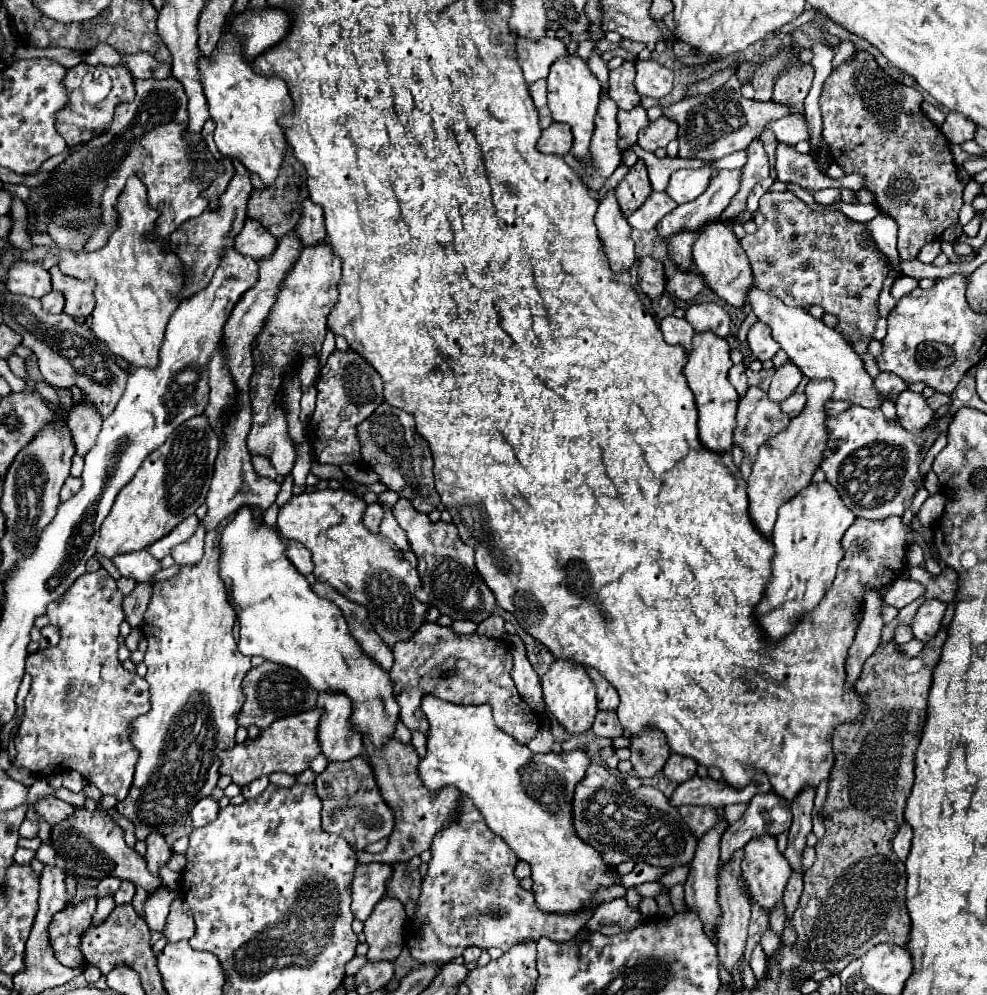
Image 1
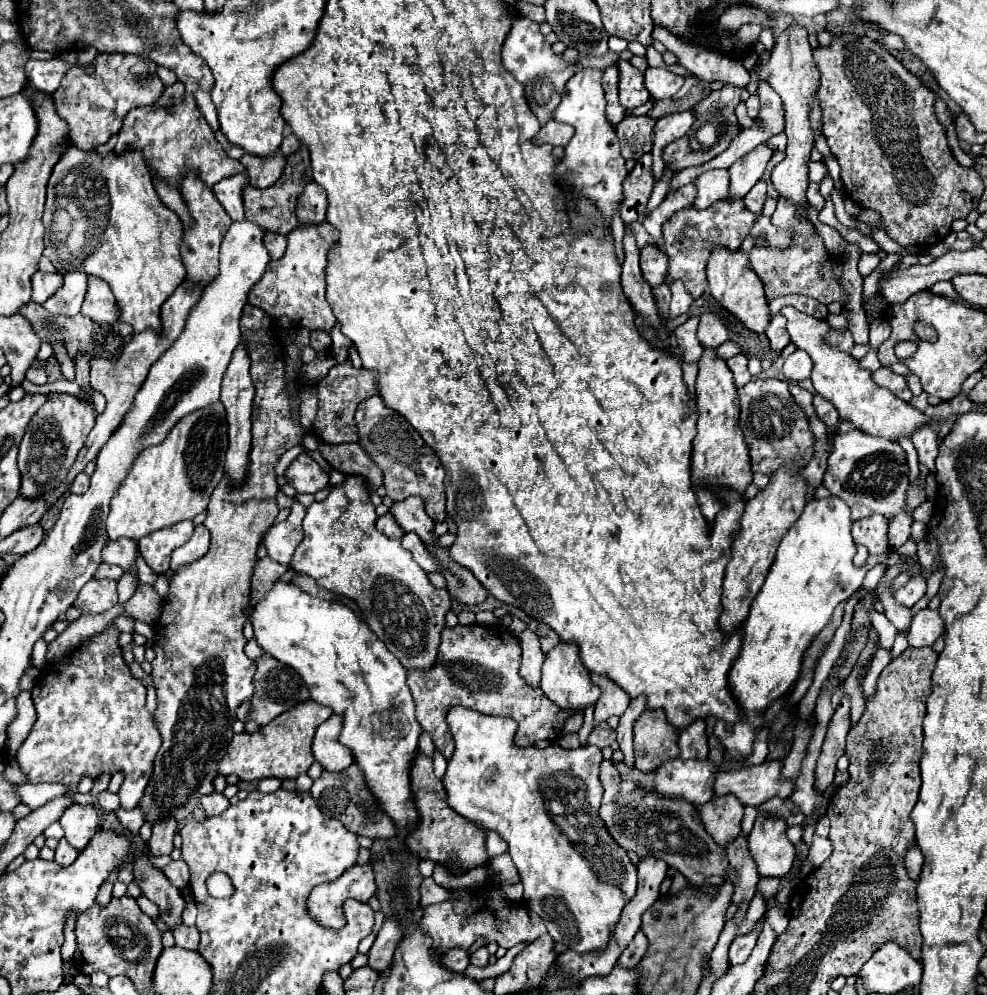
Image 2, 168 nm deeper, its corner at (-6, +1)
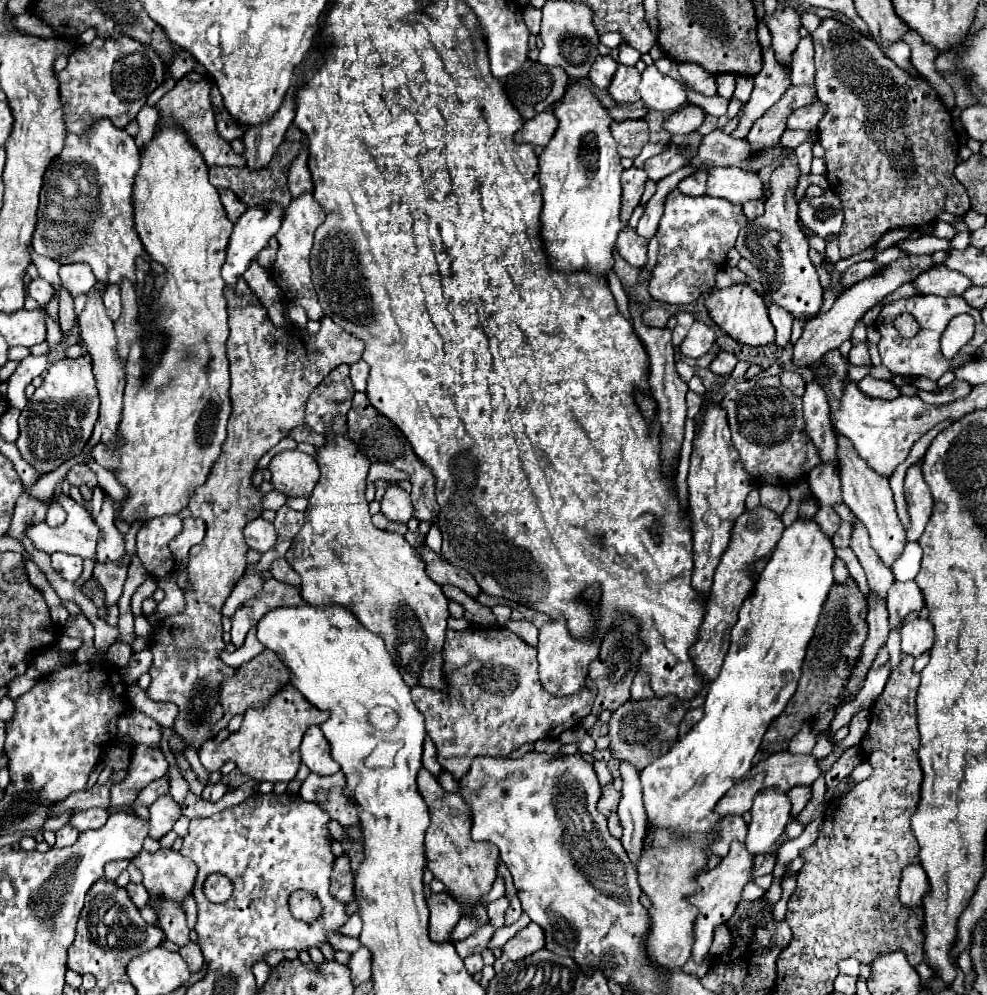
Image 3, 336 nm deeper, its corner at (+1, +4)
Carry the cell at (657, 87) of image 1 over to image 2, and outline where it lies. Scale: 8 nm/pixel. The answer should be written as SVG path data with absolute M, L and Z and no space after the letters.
M653 69L645 71L645 87L655 99L669 99L673 97L683 85L683 77L671 73L669 69Z

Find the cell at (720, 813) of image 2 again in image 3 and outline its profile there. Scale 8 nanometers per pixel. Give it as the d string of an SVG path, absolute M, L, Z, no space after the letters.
M756 774L750 780L742 780L738 782L734 788L730 788L730 792L726 792L726 796L718 802L716 812L722 816L728 814L744 814L746 810L752 808L752 800L754 796L762 790L764 782L764 774Z

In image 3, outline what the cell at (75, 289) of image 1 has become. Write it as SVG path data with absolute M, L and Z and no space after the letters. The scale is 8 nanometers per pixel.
M108 284L106 292L104 292L104 306L106 306L106 314L110 320L118 320L120 316L120 286L116 284Z

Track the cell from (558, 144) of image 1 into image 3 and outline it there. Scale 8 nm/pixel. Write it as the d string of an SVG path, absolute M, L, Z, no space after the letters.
M542 112L534 116L534 120L526 120L524 126L516 132L514 140L516 144L534 144L534 146L546 146L552 138L552 134L558 128L558 120L552 112Z

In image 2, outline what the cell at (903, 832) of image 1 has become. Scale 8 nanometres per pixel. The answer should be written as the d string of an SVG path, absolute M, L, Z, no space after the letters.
M917 845L907 847L907 851L905 851L905 867L909 871L909 877L915 879L915 881L917 881L917 875L921 873L921 863L923 863L923 855L921 855L919 847Z

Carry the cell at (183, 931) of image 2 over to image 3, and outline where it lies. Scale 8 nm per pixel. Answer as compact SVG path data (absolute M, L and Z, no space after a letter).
M190 942L190 944L186 944L184 948L180 948L180 956L182 956L184 962L188 964L190 974L196 974L196 972L202 970L202 966L204 966L204 958L202 958L202 952L200 952L198 944Z

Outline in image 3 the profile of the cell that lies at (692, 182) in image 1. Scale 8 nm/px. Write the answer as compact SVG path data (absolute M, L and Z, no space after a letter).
M712 168L706 194L740 206L750 200L766 200L764 182L760 176L742 172L740 168Z

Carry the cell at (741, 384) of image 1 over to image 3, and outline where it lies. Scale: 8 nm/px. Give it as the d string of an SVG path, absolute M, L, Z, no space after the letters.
M720 352L716 358L714 358L714 362L710 364L710 370L714 372L714 374L720 374L720 376L724 376L726 372L730 372L734 366L736 366L736 356L734 354L728 354L728 352Z

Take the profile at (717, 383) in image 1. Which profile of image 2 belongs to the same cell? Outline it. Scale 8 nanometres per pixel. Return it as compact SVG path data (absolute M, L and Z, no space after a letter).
M705 349L697 365L699 365L699 375L697 375L699 421L697 421L697 435L693 439L691 473L695 475L697 485L705 487L703 491L699 491L699 505L705 519L713 521L717 511L721 509L721 503L711 495L711 489L729 487L745 495L745 489L751 483L751 467L749 467L747 443L739 427L739 395L731 371L727 367L727 361L721 359L715 353L715 349Z

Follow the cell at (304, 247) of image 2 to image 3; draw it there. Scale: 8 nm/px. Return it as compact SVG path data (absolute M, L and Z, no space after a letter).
M304 192L298 198L292 198L286 216L282 220L282 228L276 234L280 248L278 248L278 260L271 268L270 272L274 274L276 284L282 288L282 294L287 301L300 304L308 318L312 320L322 320L324 318L324 310L318 304L318 298L314 296L314 287L311 281L312 270L310 266L310 252L312 250L312 238L314 238L314 230L324 222L324 210L320 208L320 204L312 198L312 192Z

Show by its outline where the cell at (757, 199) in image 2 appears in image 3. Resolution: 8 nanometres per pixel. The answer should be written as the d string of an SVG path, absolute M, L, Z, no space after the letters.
M746 202L746 204L742 206L742 212L744 212L744 216L746 216L748 220L754 220L754 218L758 218L758 216L762 216L762 214L764 214L764 204Z

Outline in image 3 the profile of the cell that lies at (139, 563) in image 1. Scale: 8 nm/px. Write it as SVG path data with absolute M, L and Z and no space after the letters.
M74 504L68 520L62 526L50 528L46 522L28 524L26 536L32 540L36 550L46 554L66 552L82 558L96 558L98 526L80 504Z

